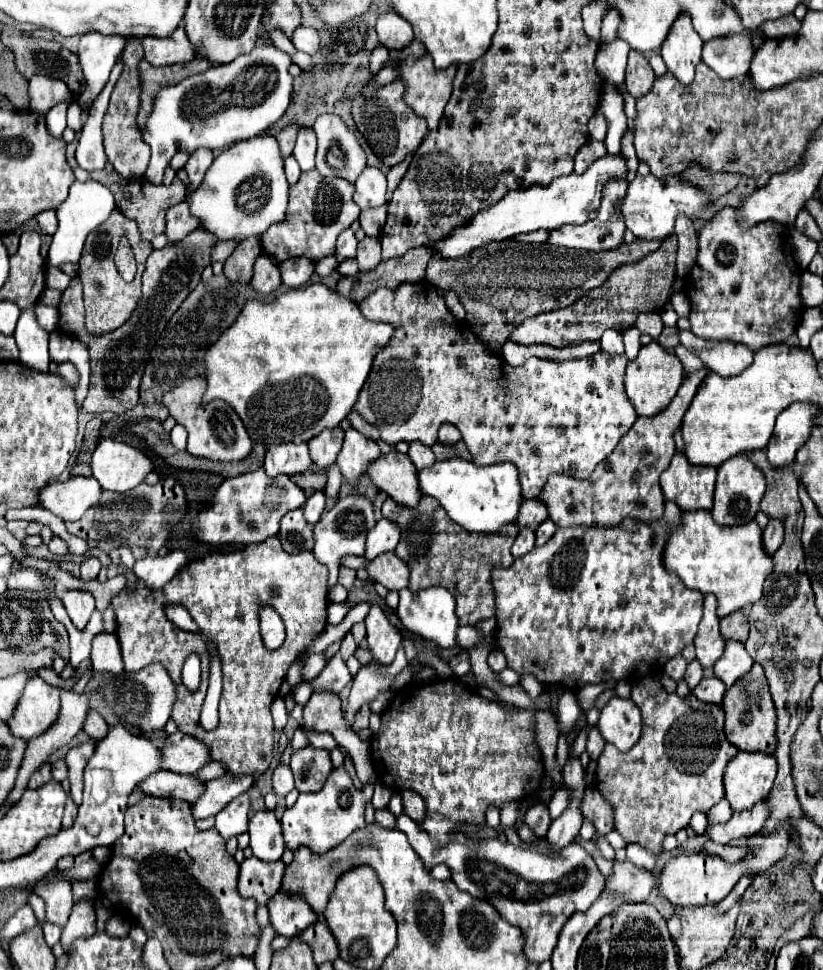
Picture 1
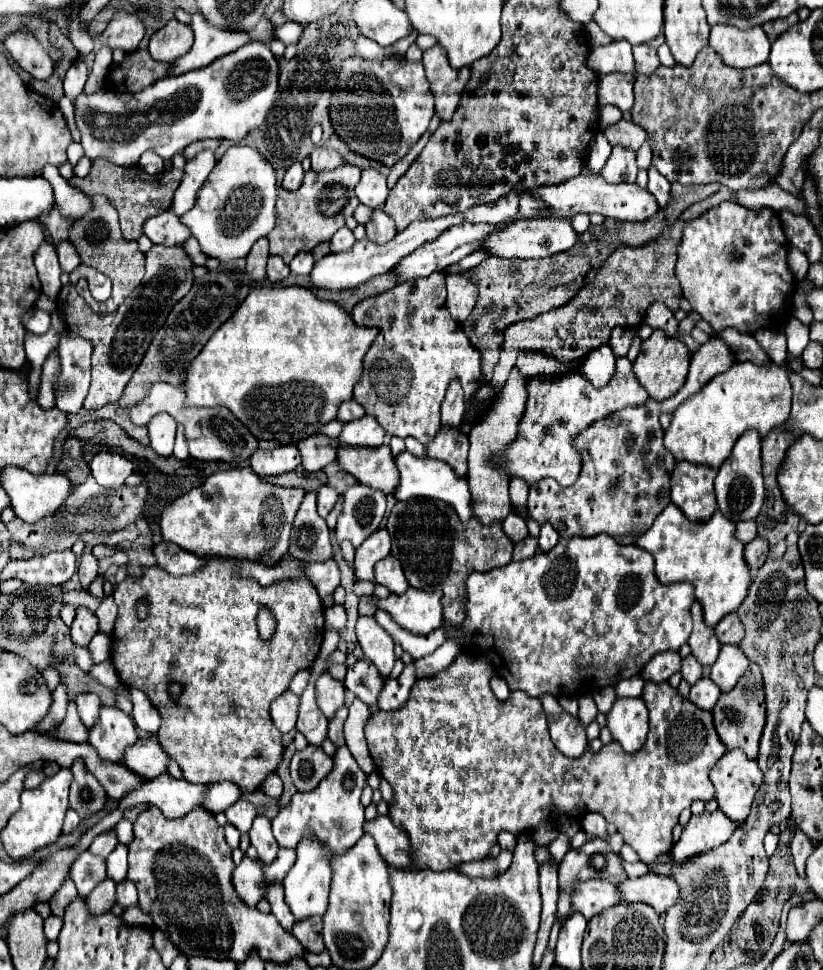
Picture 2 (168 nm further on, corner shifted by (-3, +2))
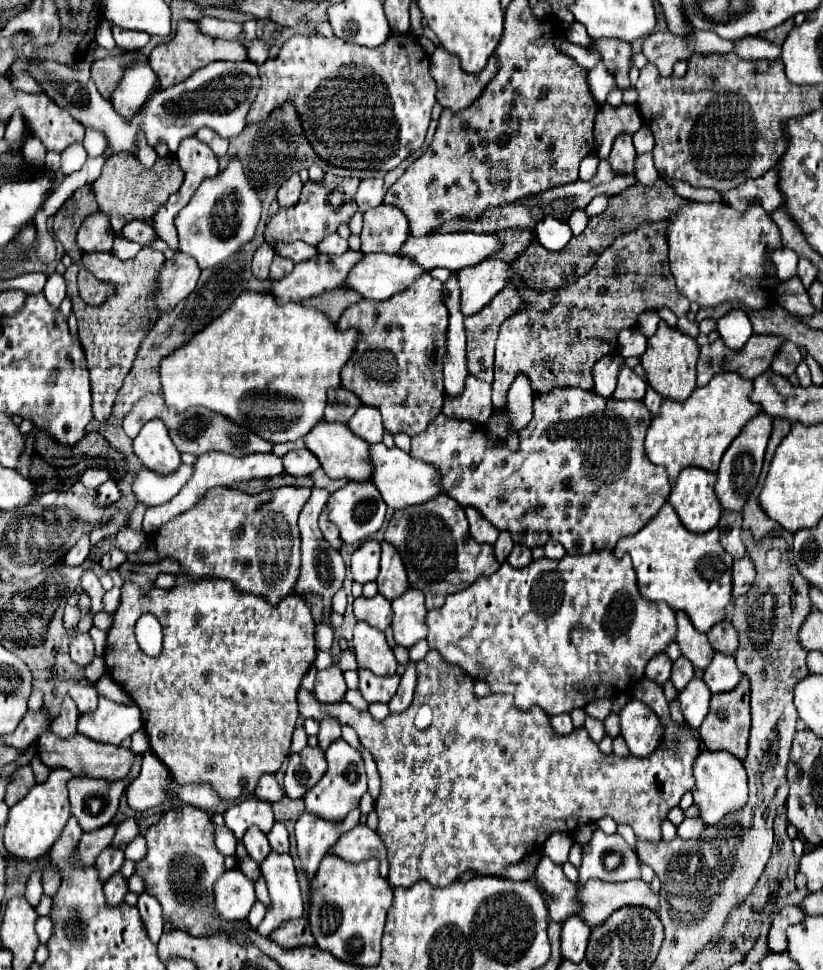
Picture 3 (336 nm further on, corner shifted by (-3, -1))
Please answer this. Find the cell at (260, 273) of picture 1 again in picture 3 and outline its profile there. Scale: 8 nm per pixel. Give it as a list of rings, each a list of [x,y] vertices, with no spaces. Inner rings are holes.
[[[275,255],[273,263],[271,263],[271,275],[269,275],[269,279],[277,281],[277,279],[289,275],[289,273],[293,271],[293,267],[295,267],[295,265],[293,265],[289,259],[285,259],[285,257],[281,257],[281,255]]]

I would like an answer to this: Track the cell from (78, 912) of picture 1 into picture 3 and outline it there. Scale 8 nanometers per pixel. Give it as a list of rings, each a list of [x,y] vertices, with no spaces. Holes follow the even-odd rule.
[[[121,873],[111,875],[111,879],[103,883],[103,893],[105,893],[105,899],[109,905],[113,905],[113,907],[121,905],[123,897],[127,893],[127,879],[123,879]]]

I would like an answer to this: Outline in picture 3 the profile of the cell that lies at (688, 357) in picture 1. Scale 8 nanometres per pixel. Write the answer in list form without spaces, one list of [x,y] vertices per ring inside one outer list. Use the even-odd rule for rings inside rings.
[[[679,317],[677,329],[679,329],[681,333],[685,333],[685,335],[691,335],[693,339],[697,339],[697,335],[699,335],[699,327],[697,327],[697,323],[689,321],[687,317]]]

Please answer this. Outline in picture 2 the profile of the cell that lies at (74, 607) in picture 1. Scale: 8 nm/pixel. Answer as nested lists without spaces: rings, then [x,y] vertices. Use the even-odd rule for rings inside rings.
[[[79,608],[75,622],[71,626],[71,640],[77,646],[89,646],[91,638],[97,634],[97,616],[91,614],[87,608]]]

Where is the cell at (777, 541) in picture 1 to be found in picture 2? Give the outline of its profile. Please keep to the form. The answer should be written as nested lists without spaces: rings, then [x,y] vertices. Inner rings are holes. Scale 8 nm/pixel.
[[[755,538],[753,542],[745,544],[743,560],[747,562],[747,566],[751,570],[759,570],[767,558],[767,552],[769,552],[769,544],[765,544],[765,540],[761,540],[761,538]]]

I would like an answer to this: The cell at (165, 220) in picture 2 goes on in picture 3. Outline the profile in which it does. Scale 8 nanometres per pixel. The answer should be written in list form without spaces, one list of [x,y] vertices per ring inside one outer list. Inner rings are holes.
[[[131,221],[123,227],[123,237],[137,241],[139,245],[151,245],[153,241],[157,241],[157,231],[153,227],[151,221]]]

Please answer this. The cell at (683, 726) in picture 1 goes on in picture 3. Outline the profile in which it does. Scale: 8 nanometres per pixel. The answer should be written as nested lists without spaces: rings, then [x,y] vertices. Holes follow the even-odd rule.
[[[431,649],[427,653],[427,657],[417,663],[417,687],[415,687],[413,703],[403,713],[389,715],[385,721],[377,721],[369,713],[361,713],[361,711],[353,709],[347,701],[333,703],[333,705],[325,705],[325,703],[319,703],[315,699],[315,695],[311,691],[307,691],[307,689],[299,689],[299,693],[297,693],[299,715],[303,719],[309,719],[309,717],[321,719],[323,715],[329,713],[329,715],[337,717],[343,725],[351,725],[357,731],[363,747],[373,755],[373,759],[377,763],[377,769],[379,769],[379,775],[381,775],[381,795],[375,801],[377,803],[377,815],[379,815],[379,827],[377,827],[377,831],[379,831],[379,835],[381,835],[381,839],[383,839],[383,843],[385,843],[385,847],[389,851],[389,865],[391,865],[391,869],[389,869],[389,883],[391,883],[391,887],[411,887],[419,879],[427,879],[435,887],[445,887],[445,885],[453,883],[461,873],[465,873],[469,869],[473,869],[473,871],[477,871],[481,875],[497,875],[497,877],[501,877],[505,865],[515,865],[525,855],[537,851],[551,833],[555,833],[555,831],[561,831],[561,833],[567,833],[569,831],[569,833],[573,833],[579,825],[587,825],[587,823],[599,821],[601,817],[611,817],[619,825],[629,825],[635,831],[635,835],[637,835],[639,841],[649,841],[649,843],[659,843],[661,841],[661,821],[667,819],[669,811],[679,805],[681,797],[687,791],[693,789],[693,763],[695,763],[699,751],[703,749],[703,743],[701,743],[701,739],[699,739],[699,735],[697,735],[695,729],[691,729],[689,725],[681,727],[679,723],[675,723],[671,719],[669,707],[667,707],[667,699],[663,695],[663,689],[657,683],[653,683],[649,679],[641,679],[641,683],[637,683],[637,687],[633,691],[633,697],[639,699],[639,701],[643,701],[645,705],[649,705],[657,713],[657,717],[661,719],[661,723],[665,725],[663,739],[661,739],[661,747],[657,747],[657,751],[653,751],[653,755],[643,757],[643,759],[631,757],[631,755],[629,757],[619,757],[615,753],[609,753],[609,755],[601,753],[599,745],[589,737],[589,733],[587,733],[585,727],[575,729],[571,735],[559,737],[551,729],[549,715],[545,715],[545,711],[541,711],[539,707],[531,707],[529,711],[523,711],[523,709],[519,709],[519,707],[513,705],[513,695],[475,697],[473,695],[473,683],[475,683],[475,679],[469,677],[469,675],[465,675],[461,671],[461,667],[447,663],[439,655],[439,651]]]

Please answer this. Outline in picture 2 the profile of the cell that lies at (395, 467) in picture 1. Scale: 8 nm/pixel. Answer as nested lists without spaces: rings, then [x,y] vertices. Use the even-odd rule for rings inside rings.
[[[337,442],[337,464],[343,472],[349,472],[351,476],[357,478],[357,482],[363,482],[369,488],[375,490],[383,490],[387,494],[393,492],[393,488],[397,488],[397,466],[393,464],[393,454],[389,450],[389,446],[381,444],[381,446],[349,446],[349,444],[341,444]]]

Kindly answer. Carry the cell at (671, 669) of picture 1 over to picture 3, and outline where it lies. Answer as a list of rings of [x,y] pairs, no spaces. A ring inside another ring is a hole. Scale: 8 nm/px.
[[[659,653],[659,655],[655,655],[655,657],[647,663],[647,667],[645,667],[645,677],[647,677],[649,681],[653,681],[653,683],[663,685],[663,683],[669,681],[671,667],[673,667],[673,661],[671,661],[665,653]]]

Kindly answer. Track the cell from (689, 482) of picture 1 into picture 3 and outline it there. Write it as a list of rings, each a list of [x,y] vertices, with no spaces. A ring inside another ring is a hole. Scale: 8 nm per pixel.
[[[689,467],[689,469],[681,471],[681,475],[677,477],[677,481],[673,485],[669,503],[675,507],[679,519],[683,521],[683,525],[693,533],[705,533],[705,531],[713,529],[719,523],[719,517],[721,517],[723,509],[721,509],[719,499],[715,497],[715,491],[713,491],[715,481],[717,481],[715,473],[701,471],[697,467]]]

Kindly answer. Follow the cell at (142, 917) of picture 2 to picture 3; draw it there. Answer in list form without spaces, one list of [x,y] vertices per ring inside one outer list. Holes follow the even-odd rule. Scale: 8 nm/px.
[[[141,893],[139,901],[137,901],[137,909],[139,909],[139,915],[141,915],[147,931],[149,931],[149,937],[153,939],[153,943],[157,943],[163,933],[163,917],[161,917],[159,901],[153,895]]]

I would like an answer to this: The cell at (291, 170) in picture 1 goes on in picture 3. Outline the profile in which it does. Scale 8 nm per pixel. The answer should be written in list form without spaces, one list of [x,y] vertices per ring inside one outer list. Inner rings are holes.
[[[291,175],[291,177],[281,185],[281,189],[277,191],[277,201],[279,201],[279,205],[283,205],[283,207],[295,205],[295,203],[299,201],[301,187],[303,187],[303,183],[301,183],[299,175]]]

